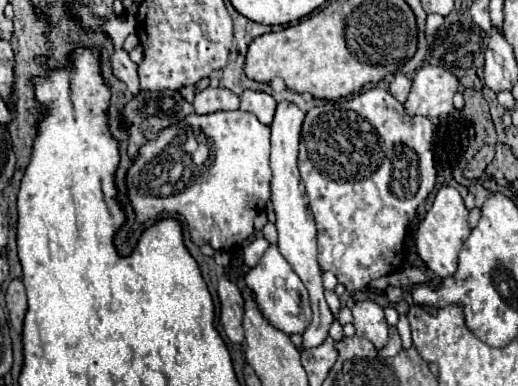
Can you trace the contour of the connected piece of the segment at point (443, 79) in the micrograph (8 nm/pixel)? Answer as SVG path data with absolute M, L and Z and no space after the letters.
M422 66L416 70L412 90L406 100L408 114L416 116L444 116L452 110L452 98L458 92L458 78L442 66Z

